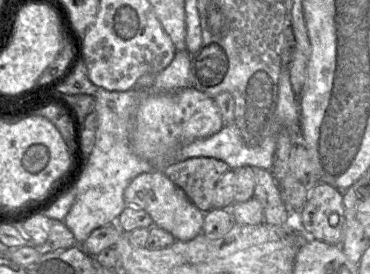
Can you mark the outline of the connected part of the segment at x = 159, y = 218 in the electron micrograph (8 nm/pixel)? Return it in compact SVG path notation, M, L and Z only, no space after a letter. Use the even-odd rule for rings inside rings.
M152 170L135 177L124 191L124 200L126 205L146 211L154 226L168 231L176 240L189 241L203 231L205 213L199 210L163 171Z

